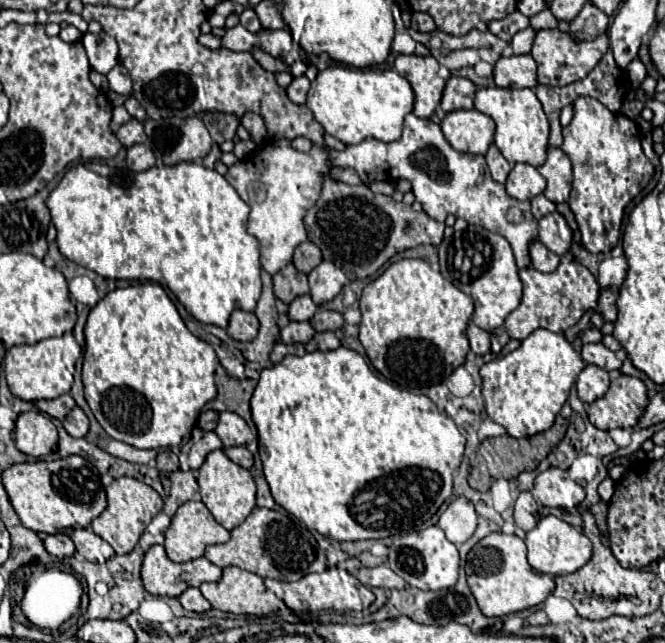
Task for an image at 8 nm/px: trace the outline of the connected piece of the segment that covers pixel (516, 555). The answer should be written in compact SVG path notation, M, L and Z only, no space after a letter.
M490 533L480 539L466 559L466 577L480 611L486 617L500 617L540 605L554 591L554 577L534 571L526 561L526 545L516 535Z

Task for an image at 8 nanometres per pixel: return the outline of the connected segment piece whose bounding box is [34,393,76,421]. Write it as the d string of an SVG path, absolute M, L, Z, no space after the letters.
M60 395L60 397L56 397L56 399L40 399L40 401L36 401L34 403L42 413L46 413L46 415L50 415L50 417L54 417L54 419L64 419L66 417L66 413L76 405L74 403L74 399L72 399L72 395Z

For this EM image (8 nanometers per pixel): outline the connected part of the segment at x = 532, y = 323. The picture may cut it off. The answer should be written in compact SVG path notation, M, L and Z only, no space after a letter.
M562 259L556 271L552 273L542 273L528 265L520 269L520 279L524 283L522 303L504 321L508 335L518 341L526 339L536 329L564 333L566 329L576 325L588 309L596 307L596 301L600 295L600 285L596 277L576 259Z

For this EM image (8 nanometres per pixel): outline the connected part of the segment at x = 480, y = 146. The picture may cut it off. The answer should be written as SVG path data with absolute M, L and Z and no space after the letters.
M476 109L450 111L442 119L440 127L444 131L444 137L456 151L480 155L488 151L496 129L494 121Z

